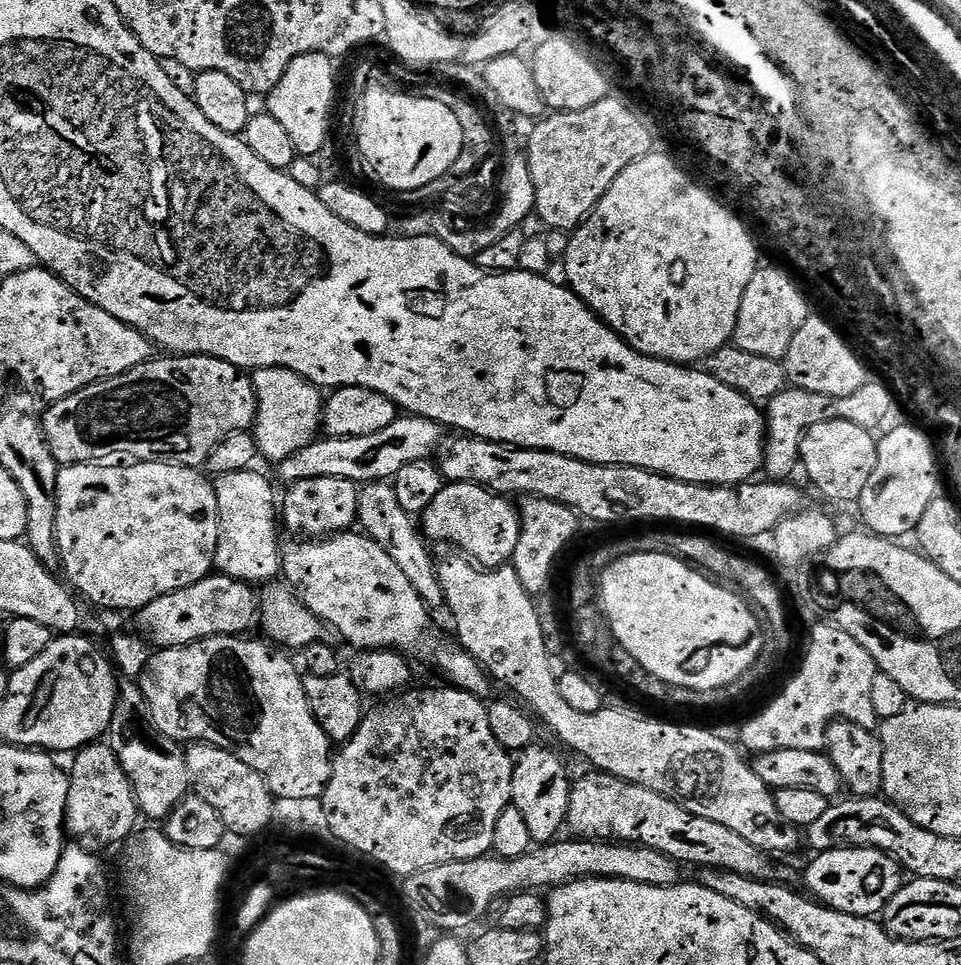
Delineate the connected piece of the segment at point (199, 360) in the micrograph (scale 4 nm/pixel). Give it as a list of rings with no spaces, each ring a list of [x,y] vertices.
[[[168,354],[163,358],[165,360],[149,358],[145,364],[134,366],[134,370],[126,370],[126,374],[99,380],[82,390],[78,390],[74,394],[70,394],[66,398],[55,401],[49,407],[52,409],[45,416],[42,416],[42,423],[44,425],[44,437],[48,440],[48,445],[54,454],[57,464],[61,466],[66,464],[94,464],[97,462],[108,462],[113,458],[127,458],[132,462],[149,460],[150,462],[166,462],[167,464],[177,464],[178,466],[199,469],[201,466],[207,465],[210,454],[224,438],[235,432],[249,431],[255,425],[256,414],[260,411],[260,407],[256,401],[256,391],[252,385],[252,377],[245,369],[213,356]]]

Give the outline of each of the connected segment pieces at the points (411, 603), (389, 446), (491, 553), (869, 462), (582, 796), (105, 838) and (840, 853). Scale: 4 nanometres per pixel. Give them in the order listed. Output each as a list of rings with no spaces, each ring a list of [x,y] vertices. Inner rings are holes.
[[[349,530],[337,532],[335,536],[327,538],[304,538],[299,542],[301,544],[283,545],[283,579],[290,585],[296,597],[331,631],[333,628],[350,647],[360,648],[365,653],[385,650],[401,653],[413,661],[421,660],[422,663],[437,668],[448,679],[445,681],[451,687],[461,688],[464,692],[481,698],[493,695],[491,692],[494,684],[484,667],[455,639],[447,640],[432,629],[433,613],[424,604],[418,591],[414,590],[413,583],[402,574],[401,567],[371,536]]]
[[[404,414],[394,422],[390,422],[390,426],[386,426],[386,430],[378,430],[378,434],[362,434],[361,436],[325,435],[323,438],[314,439],[302,450],[292,454],[290,458],[279,461],[275,468],[284,486],[306,482],[310,478],[346,478],[357,486],[365,486],[377,482],[391,481],[398,474],[398,470],[402,470],[402,466],[406,466],[409,462],[418,462],[435,457],[445,440],[446,432],[441,425],[421,416]]]
[[[445,483],[442,494],[426,506],[422,520],[422,532],[429,541],[460,544],[461,553],[487,569],[507,565],[518,550],[520,514],[513,501],[477,484]]]
[[[818,422],[802,438],[799,463],[804,464],[808,480],[828,500],[859,501],[874,466],[878,466],[878,440],[869,429],[854,426],[854,422]]]
[[[588,770],[581,780],[573,783],[567,827],[573,828],[577,832],[573,833],[580,838],[644,845],[684,866],[696,864],[700,868],[718,868],[755,880],[791,881],[792,872],[786,865],[780,864],[775,868],[769,853],[746,842],[746,838],[734,834],[734,830],[721,826],[719,822],[698,818],[681,804],[675,804],[654,790],[646,790],[599,770]]]
[[[107,742],[89,744],[75,753],[76,760],[70,767],[70,798],[66,798],[64,827],[69,837],[77,836],[77,841],[101,840],[104,844],[127,841],[137,831],[138,809],[136,792],[132,789],[122,762],[114,754],[112,745]]]
[[[835,848],[811,857],[804,872],[803,887],[826,908],[842,914],[876,918],[906,883],[906,873],[890,854],[877,848]]]

